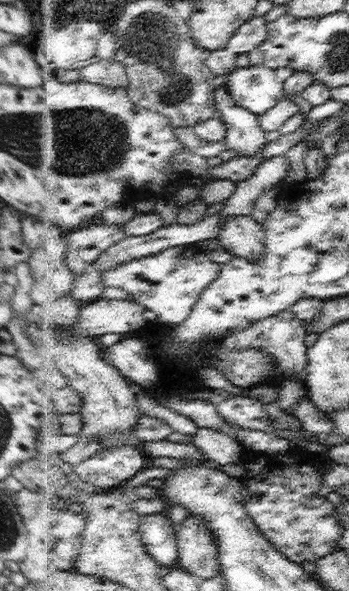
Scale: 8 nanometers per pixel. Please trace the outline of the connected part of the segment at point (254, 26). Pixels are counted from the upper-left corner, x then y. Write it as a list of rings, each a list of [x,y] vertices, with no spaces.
[[[256,17],[250,19],[237,32],[237,35],[230,40],[228,49],[234,53],[250,53],[254,49],[260,48],[269,39],[269,23],[266,17]]]

